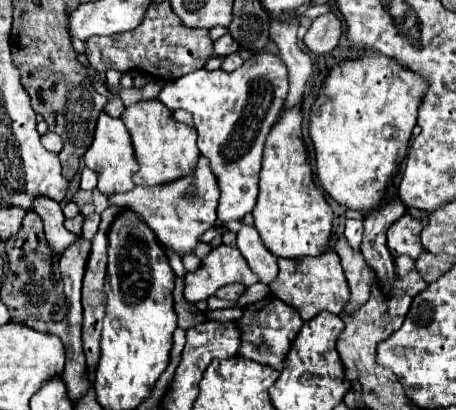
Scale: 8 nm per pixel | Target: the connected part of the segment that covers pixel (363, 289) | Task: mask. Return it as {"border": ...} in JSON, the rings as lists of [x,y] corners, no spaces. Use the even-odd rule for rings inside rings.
{"border":[[[343,235],[335,243],[335,251],[337,251],[339,259],[341,259],[341,267],[345,271],[345,277],[347,277],[349,289],[351,289],[351,301],[347,303],[345,311],[353,313],[369,299],[373,271],[369,269],[365,257],[359,251],[353,253],[353,249],[349,249],[349,243],[345,241]]]}

